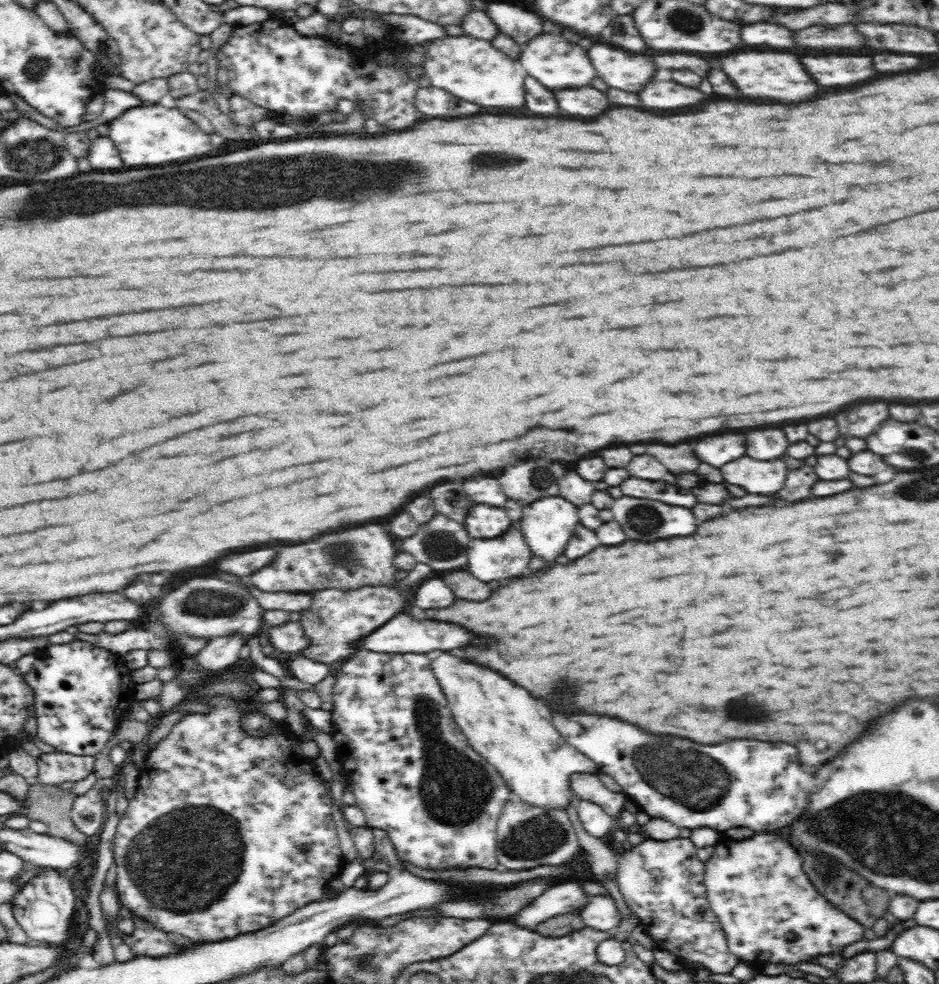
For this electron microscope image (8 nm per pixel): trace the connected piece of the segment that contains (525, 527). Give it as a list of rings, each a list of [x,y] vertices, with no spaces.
[[[560,496],[540,498],[522,510],[522,520],[518,524],[520,524],[518,530],[524,536],[524,542],[530,550],[530,554],[544,562],[554,562],[558,556],[564,554],[564,550],[570,542],[570,534],[578,526],[578,510],[576,510],[576,506],[572,506],[570,502],[566,502]]]

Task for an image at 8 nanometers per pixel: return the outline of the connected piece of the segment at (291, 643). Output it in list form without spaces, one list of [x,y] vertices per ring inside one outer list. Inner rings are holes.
[[[296,617],[279,625],[265,626],[261,633],[268,636],[270,645],[285,653],[307,647],[307,638]]]

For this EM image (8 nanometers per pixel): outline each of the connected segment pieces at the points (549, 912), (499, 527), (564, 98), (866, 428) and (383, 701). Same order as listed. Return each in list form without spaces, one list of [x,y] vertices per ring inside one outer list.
[[[570,880],[552,886],[530,906],[522,908],[522,912],[514,918],[514,922],[524,928],[534,928],[556,914],[580,911],[587,902],[588,895],[581,891],[579,884],[580,882],[576,880]]]
[[[474,506],[468,511],[464,522],[472,538],[498,538],[512,526],[508,514],[502,508],[492,506]]]
[[[582,86],[574,90],[552,90],[560,114],[570,116],[596,116],[608,108],[608,102],[602,92]]]
[[[864,404],[860,410],[854,412],[856,420],[850,418],[850,414],[838,414],[834,416],[838,424],[838,432],[842,438],[866,438],[876,432],[876,428],[888,418],[888,406],[886,404]]]
[[[368,649],[358,650],[342,664],[338,673],[334,673],[336,684],[334,685],[333,708],[331,710],[333,727],[330,733],[336,742],[337,760],[344,770],[344,775],[348,777],[351,793],[356,799],[355,805],[366,815],[367,826],[371,829],[378,828],[386,831],[399,860],[409,862],[420,868],[435,870],[443,870],[444,866],[450,867],[456,864],[486,866],[486,868],[494,869],[497,862],[495,853],[496,825],[505,804],[515,797],[496,767],[478,754],[468,743],[465,734],[453,719],[446,697],[440,690],[432,672],[428,670],[428,666],[430,666],[430,658],[426,654],[380,652]]]

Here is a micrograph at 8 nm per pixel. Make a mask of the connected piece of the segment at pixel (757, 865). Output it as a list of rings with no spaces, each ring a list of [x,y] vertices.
[[[778,834],[721,840],[705,862],[703,883],[709,908],[721,922],[729,949],[747,964],[796,965],[809,962],[818,955],[838,954],[842,948],[864,938],[864,925],[835,907],[816,890],[801,867],[801,856]]]

